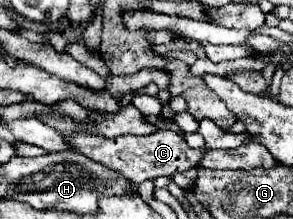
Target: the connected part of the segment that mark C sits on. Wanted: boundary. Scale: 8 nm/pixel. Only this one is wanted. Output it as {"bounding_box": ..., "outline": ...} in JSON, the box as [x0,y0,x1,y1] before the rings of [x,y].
{"bounding_box":[61,130,207,184],"outline":[[[63,130],[61,132],[65,144],[69,144],[75,152],[111,168],[121,172],[125,178],[133,180],[135,184],[141,184],[145,180],[155,180],[157,176],[173,176],[177,172],[185,172],[189,168],[199,168],[201,158],[205,156],[207,148],[197,148],[191,150],[187,146],[187,142],[183,140],[181,134],[173,132],[173,130],[157,130],[153,134],[147,136],[119,136],[115,140],[97,136],[97,134],[89,134],[89,132],[71,132],[71,130]]]}

